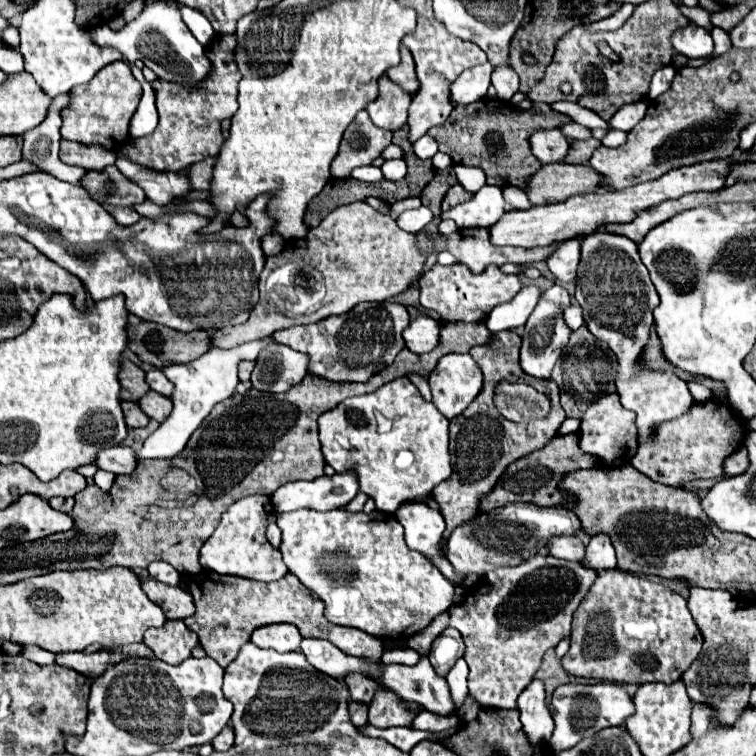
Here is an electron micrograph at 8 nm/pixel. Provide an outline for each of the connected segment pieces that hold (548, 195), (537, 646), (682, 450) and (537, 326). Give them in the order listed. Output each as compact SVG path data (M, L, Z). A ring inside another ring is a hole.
M566 162L544 164L536 174L526 178L526 196L532 204L562 202L574 194L596 190L596 172L590 166L574 166Z
M532 554L518 566L488 572L476 586L472 586L472 590L464 592L462 604L450 606L448 626L456 628L466 644L464 660L470 668L468 690L484 708L516 708L516 698L520 696L520 690L524 690L524 686L528 686L528 682L534 678L544 652L554 648L564 636L570 636L572 614L596 576L598 574L592 574L592 570L584 570L580 562Z
M716 400L694 402L686 414L658 424L654 438L638 446L630 464L664 486L680 486L698 478L720 478L724 476L724 460L738 450L744 440L744 418L740 418L734 408Z
M552 286L544 292L544 298L540 298L536 310L532 312L524 336L522 336L522 348L520 348L520 368L534 378L548 380L552 374L552 368L556 360L562 356L562 350L568 344L570 330L564 326L564 320L560 318L560 304L570 304L570 296L562 286Z

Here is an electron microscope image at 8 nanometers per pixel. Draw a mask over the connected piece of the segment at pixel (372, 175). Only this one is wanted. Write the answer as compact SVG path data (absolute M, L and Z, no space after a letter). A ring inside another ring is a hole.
M360 166L360 168L352 170L350 178L360 180L360 182L380 182L382 180L382 172L376 166Z

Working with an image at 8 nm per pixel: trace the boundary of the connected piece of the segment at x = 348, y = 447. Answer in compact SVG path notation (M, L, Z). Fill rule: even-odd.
M406 376L380 386L372 394L342 400L336 408L324 412L318 418L318 434L326 464L330 464L338 474L352 470L358 478L360 492L370 496L380 512L396 512L400 504L430 494L432 488L442 480L446 480L452 472L450 452L448 452L448 420L436 410L432 402L426 402L422 398L418 388ZM376 414L382 414L392 420L396 418L392 430L378 434Z

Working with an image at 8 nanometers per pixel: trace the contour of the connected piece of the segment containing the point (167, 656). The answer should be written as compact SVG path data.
M166 620L164 626L150 628L144 634L144 644L152 648L158 660L178 666L190 658L192 648L198 644L198 636L188 630L182 620Z

